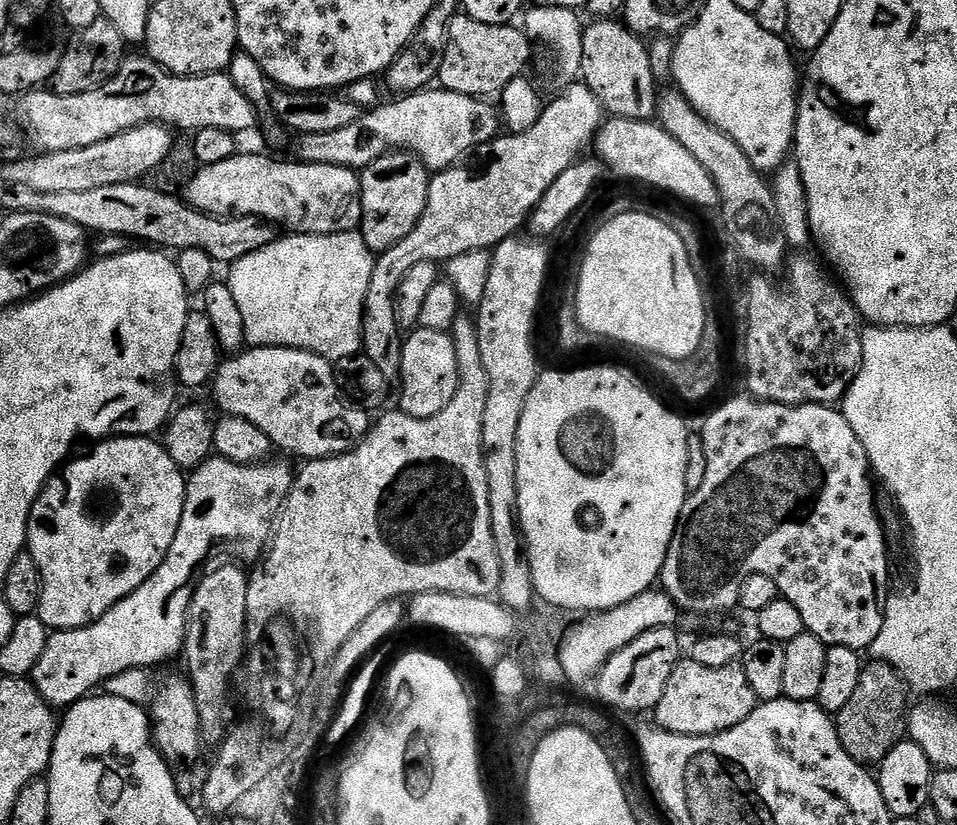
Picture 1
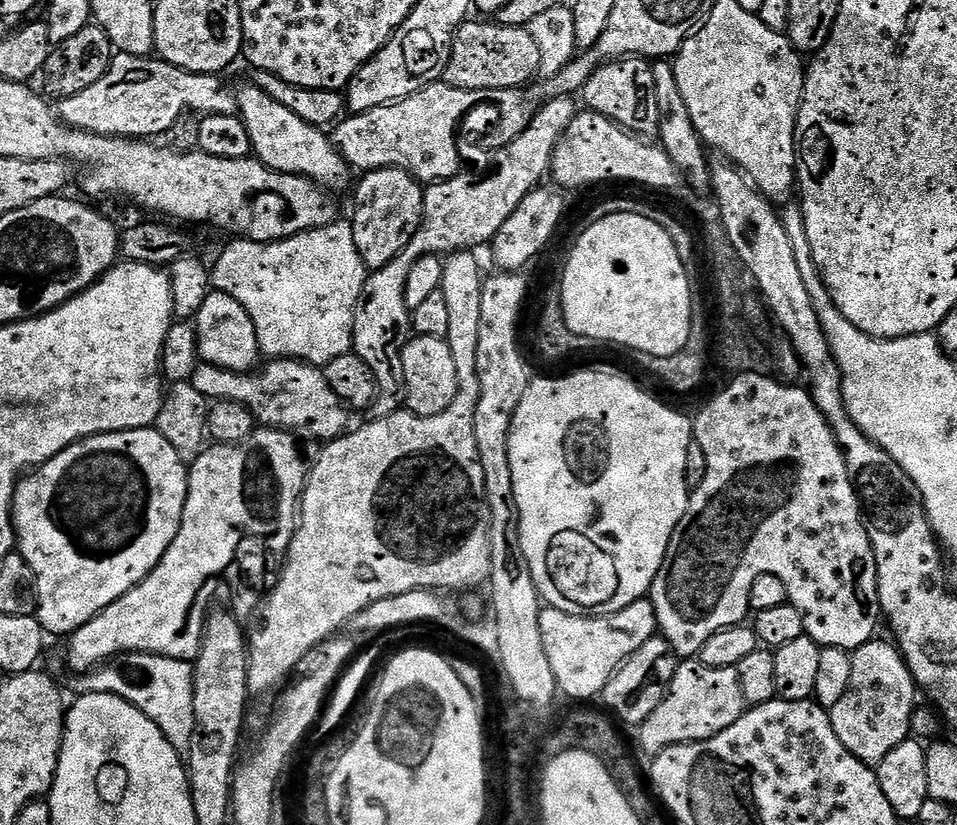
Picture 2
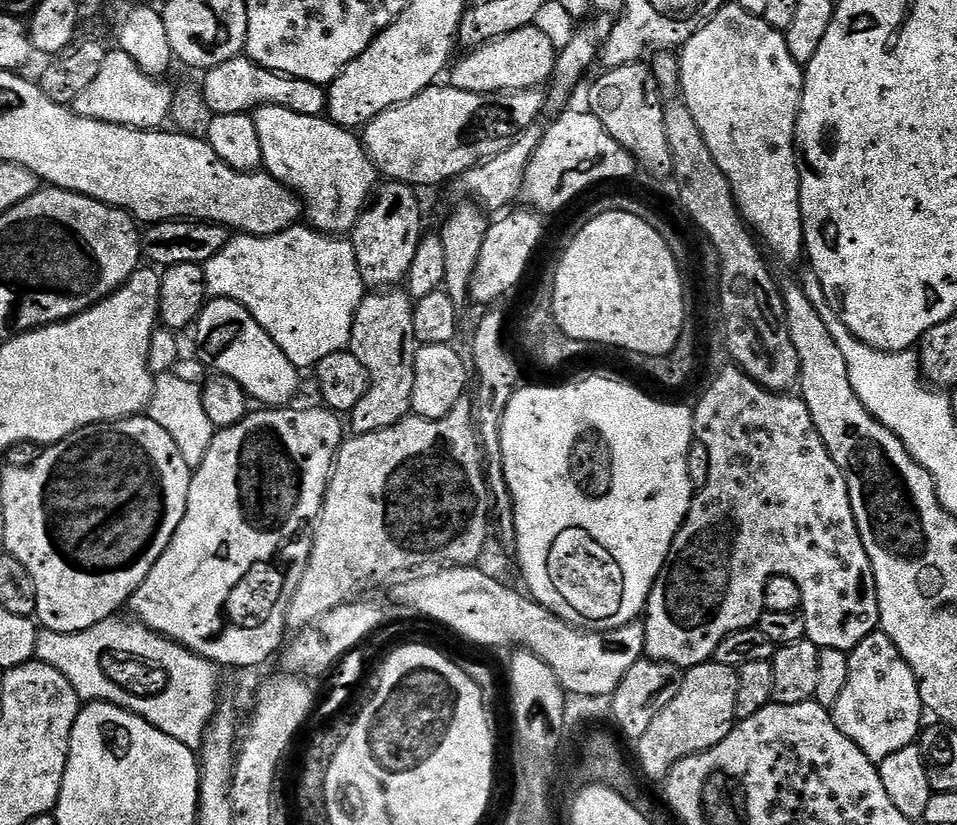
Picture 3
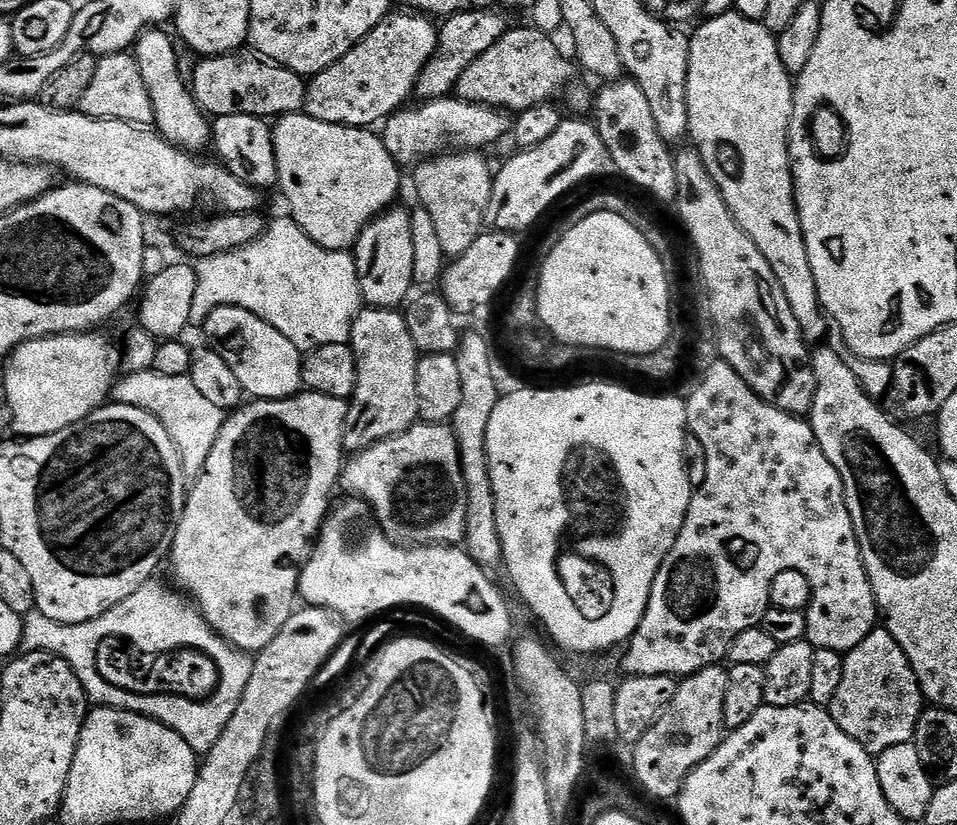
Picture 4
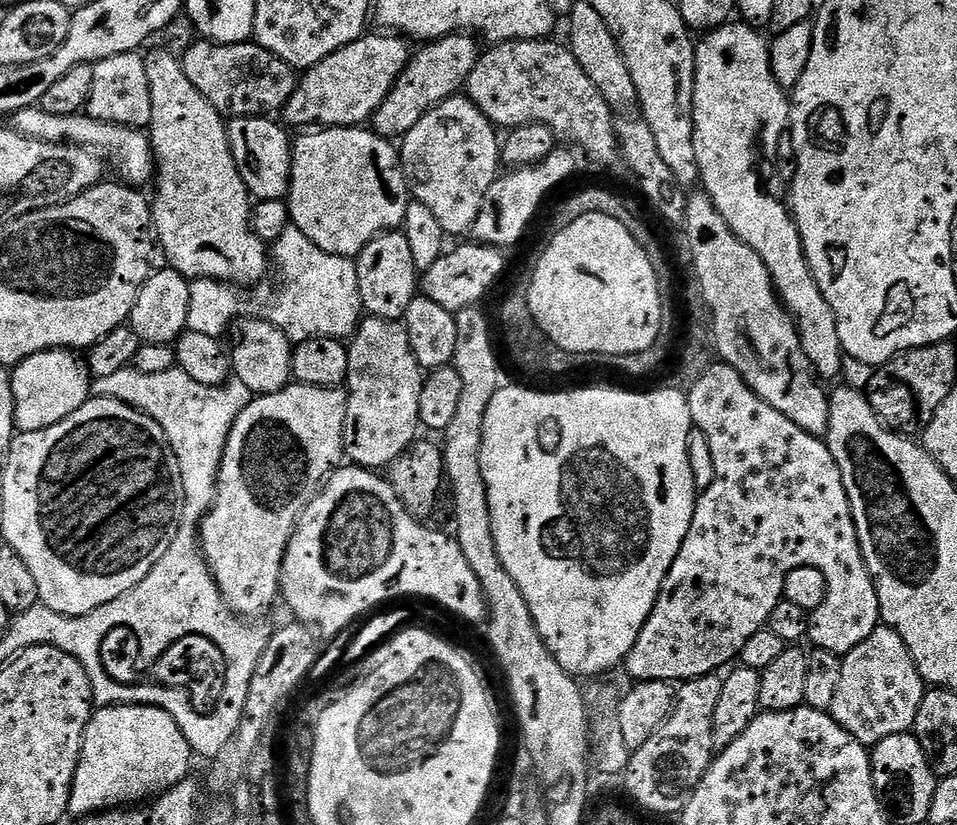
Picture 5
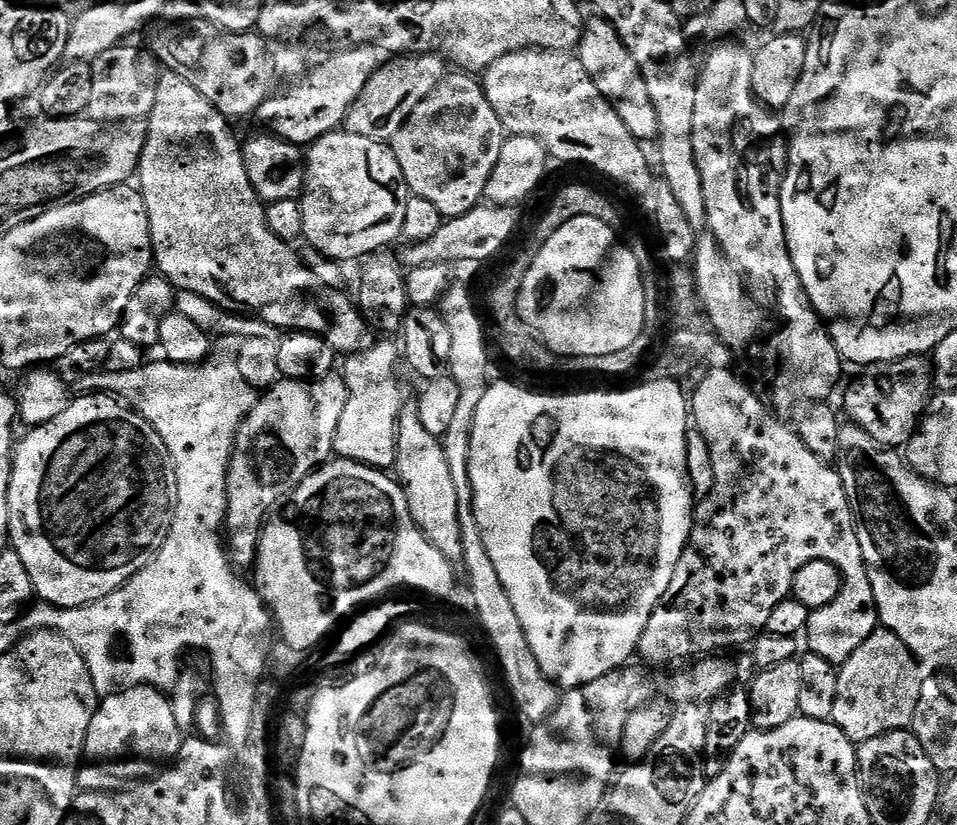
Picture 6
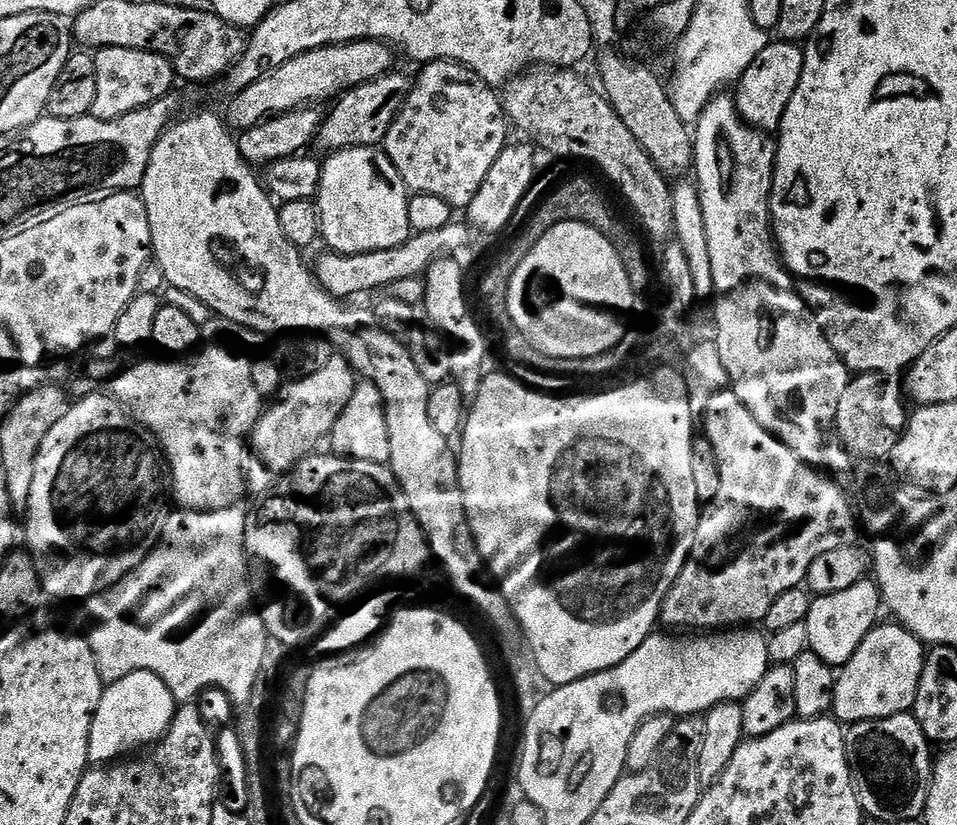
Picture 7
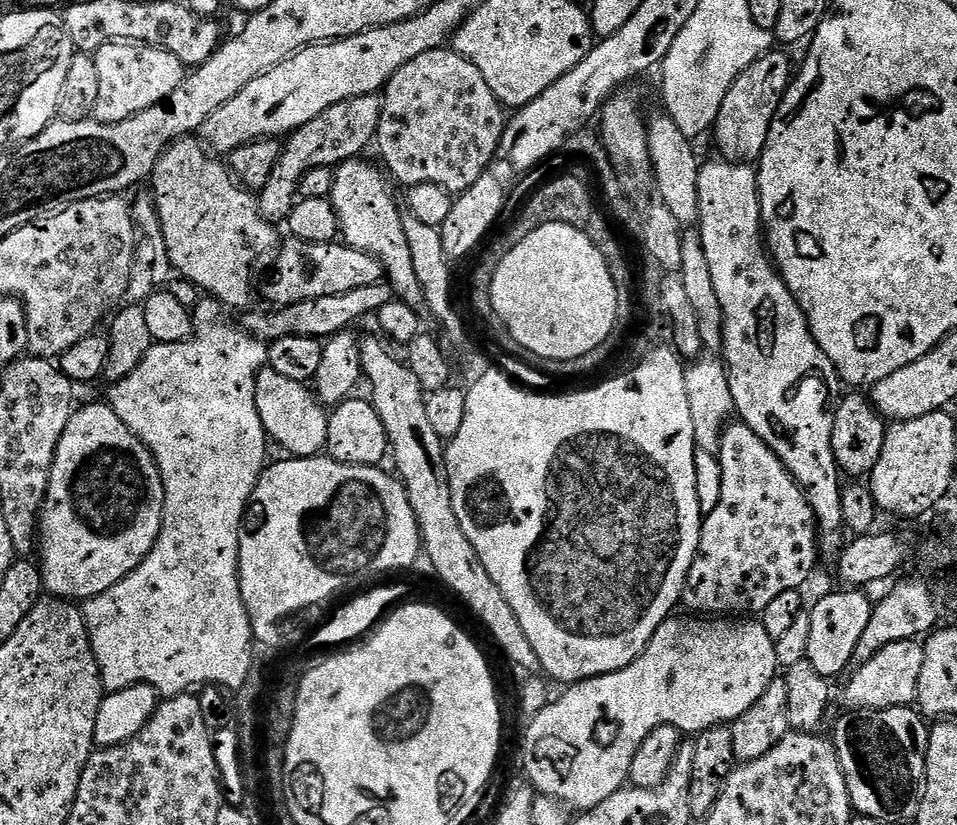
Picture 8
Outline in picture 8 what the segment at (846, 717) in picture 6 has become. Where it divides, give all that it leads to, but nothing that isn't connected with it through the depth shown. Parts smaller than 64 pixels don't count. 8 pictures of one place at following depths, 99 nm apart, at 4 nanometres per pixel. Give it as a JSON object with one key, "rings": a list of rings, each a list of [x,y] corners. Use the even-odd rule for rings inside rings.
{"rings":[[[919,639],[890,642],[874,658],[855,669],[844,688],[844,700],[852,710],[882,710],[883,708],[907,708],[916,704],[918,678],[922,674],[924,646]]]}

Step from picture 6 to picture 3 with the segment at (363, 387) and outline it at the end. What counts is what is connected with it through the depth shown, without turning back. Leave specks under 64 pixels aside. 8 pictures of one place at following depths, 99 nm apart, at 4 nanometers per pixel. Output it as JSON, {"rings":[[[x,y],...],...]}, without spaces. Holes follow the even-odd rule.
{"rings":[[[376,290],[365,295],[358,306],[350,350],[366,366],[368,388],[350,413],[351,431],[357,436],[386,430],[405,419],[412,410],[414,358],[418,347],[414,338],[414,301],[404,290]]]}

